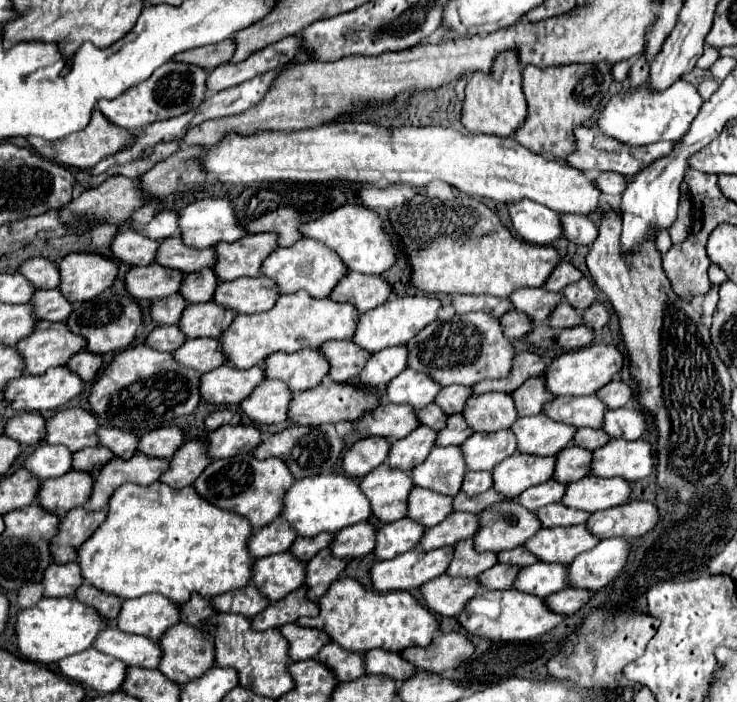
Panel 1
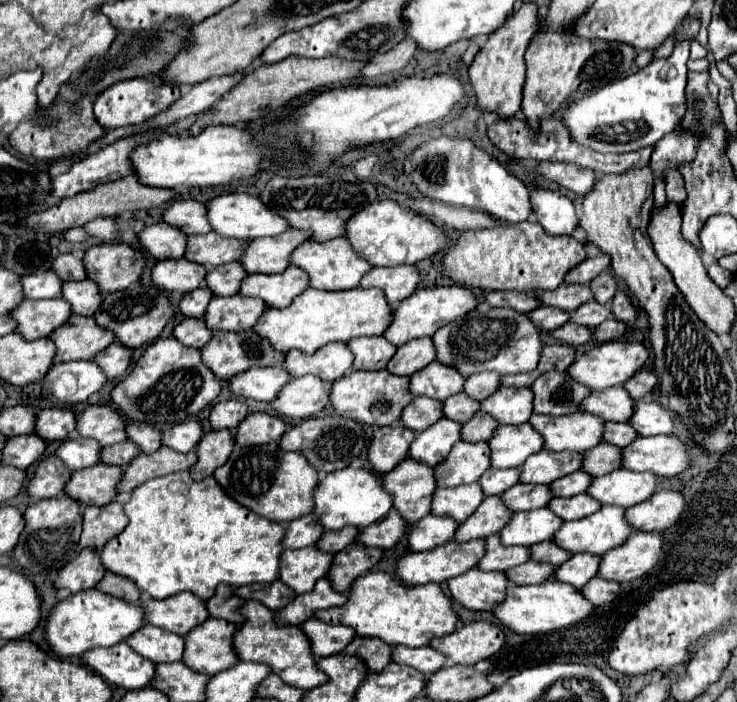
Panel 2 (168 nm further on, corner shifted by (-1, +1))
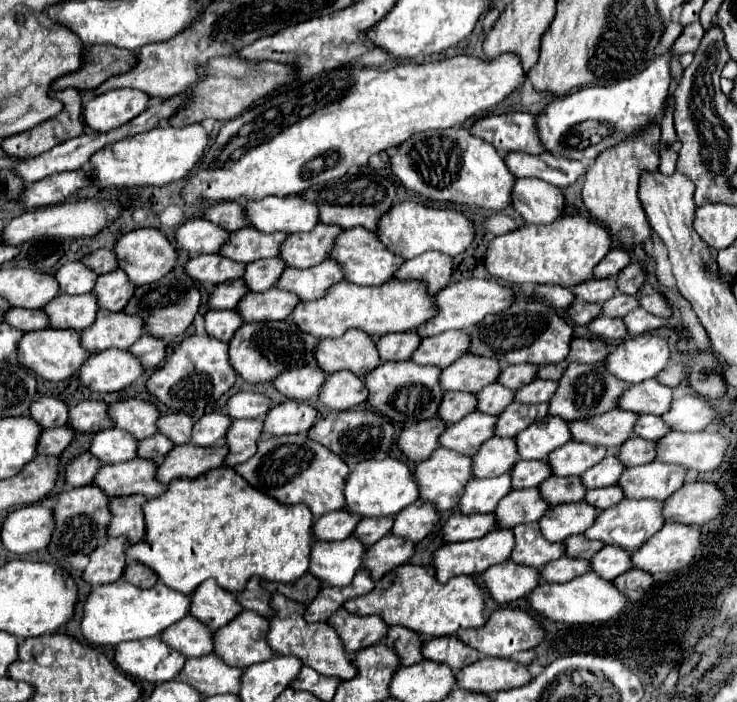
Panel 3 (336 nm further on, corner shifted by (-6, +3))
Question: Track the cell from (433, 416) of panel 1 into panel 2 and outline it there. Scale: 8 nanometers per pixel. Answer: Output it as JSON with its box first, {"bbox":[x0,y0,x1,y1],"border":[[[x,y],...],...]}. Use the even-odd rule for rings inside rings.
{"bbox":[443,392,479,424],"border":[[[463,392],[451,396],[443,402],[443,416],[449,420],[459,420],[459,424],[467,422],[477,410],[479,410],[479,402],[471,400]]]}

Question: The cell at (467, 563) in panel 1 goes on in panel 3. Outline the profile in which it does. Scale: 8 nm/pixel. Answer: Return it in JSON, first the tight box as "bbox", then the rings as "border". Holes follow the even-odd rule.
{"bbox":[510,522,564,568],"border":[[[538,522],[516,526],[514,536],[516,536],[516,548],[512,550],[510,556],[512,562],[540,568],[564,556],[564,544],[552,544],[546,538],[542,538]]]}

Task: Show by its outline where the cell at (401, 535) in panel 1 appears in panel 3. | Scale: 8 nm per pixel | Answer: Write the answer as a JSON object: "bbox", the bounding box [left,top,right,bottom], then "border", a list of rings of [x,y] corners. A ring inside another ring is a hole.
{"bbox":[444,514,498,542],"border":[[[454,514],[444,522],[444,540],[446,542],[460,542],[460,540],[474,540],[482,538],[484,534],[498,528],[496,514]]]}

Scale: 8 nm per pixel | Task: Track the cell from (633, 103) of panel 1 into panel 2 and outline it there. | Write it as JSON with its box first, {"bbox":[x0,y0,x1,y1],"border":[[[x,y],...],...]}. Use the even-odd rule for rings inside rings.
{"bbox":[565,44,689,154],"border":[[[677,44],[669,58],[655,60],[643,70],[577,100],[565,114],[565,124],[569,126],[571,136],[583,146],[611,154],[655,146],[665,134],[681,124],[681,118],[687,112],[687,60],[689,44]]]}

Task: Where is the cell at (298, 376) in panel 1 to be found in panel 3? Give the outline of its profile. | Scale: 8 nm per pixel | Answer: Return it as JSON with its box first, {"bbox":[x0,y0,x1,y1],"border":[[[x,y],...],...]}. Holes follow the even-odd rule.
{"bbox":[316,330,380,376],"border":[[[348,330],[340,338],[322,340],[316,350],[316,360],[328,374],[350,370],[358,376],[370,374],[380,364],[376,340],[362,330]]]}

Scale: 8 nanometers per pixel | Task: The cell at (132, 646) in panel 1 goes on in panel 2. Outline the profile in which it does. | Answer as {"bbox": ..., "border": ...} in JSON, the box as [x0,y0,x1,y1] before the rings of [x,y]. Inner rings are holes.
{"bbox":[125,626,183,664],"border":[[[155,626],[139,628],[139,632],[135,632],[135,636],[127,636],[125,642],[155,664],[181,660],[183,654],[183,638]]]}

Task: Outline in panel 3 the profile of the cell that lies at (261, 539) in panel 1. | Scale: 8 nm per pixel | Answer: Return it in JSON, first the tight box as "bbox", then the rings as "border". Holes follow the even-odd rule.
{"bbox":[312,510,362,540],"border":[[[348,510],[328,512],[314,520],[312,530],[314,530],[316,540],[344,540],[352,536],[360,520],[362,518],[356,518],[356,514],[348,514]]]}

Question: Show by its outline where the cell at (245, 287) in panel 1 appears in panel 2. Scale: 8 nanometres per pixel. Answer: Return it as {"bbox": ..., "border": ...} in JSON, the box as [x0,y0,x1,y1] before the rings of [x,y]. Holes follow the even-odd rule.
{"bbox":[239,266,307,308],"border":[[[289,266],[283,274],[247,276],[247,280],[243,280],[243,286],[239,288],[239,294],[261,298],[269,308],[285,308],[307,286],[307,274],[301,268]]]}

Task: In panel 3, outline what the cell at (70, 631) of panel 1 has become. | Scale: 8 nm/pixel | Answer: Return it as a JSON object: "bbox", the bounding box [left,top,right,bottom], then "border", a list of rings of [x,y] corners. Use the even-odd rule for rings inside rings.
{"bbox":[82,578,190,646],"border":[[[124,578],[112,584],[96,586],[84,604],[84,618],[82,618],[82,636],[88,644],[106,646],[106,644],[120,644],[124,640],[140,640],[152,638],[162,634],[168,626],[176,624],[190,612],[190,594],[180,594],[170,590],[162,582],[144,590],[132,586]]]}

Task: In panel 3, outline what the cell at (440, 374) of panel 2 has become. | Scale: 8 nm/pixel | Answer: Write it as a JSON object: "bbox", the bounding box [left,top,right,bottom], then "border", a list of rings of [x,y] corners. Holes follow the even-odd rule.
{"bbox":[440,354,502,392],"border":[[[466,354],[442,370],[440,384],[444,390],[480,392],[484,386],[494,384],[500,376],[502,364],[496,358],[480,358]]]}

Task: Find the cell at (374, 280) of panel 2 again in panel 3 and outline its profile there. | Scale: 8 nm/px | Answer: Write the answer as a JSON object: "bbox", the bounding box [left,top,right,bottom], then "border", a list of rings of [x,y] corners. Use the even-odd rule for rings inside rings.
{"bbox":[396,252,456,294],"border":[[[426,252],[404,262],[404,266],[396,272],[396,278],[424,280],[428,282],[428,292],[438,294],[442,288],[450,284],[454,270],[456,264],[452,256],[440,252]]]}

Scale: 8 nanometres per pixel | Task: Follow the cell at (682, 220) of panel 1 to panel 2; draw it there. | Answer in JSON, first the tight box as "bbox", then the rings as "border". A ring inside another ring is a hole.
{"bbox":[665,170,687,208],"border":[[[667,170],[665,180],[667,180],[667,202],[677,204],[681,208],[685,204],[685,200],[687,200],[681,174],[677,170]]]}

